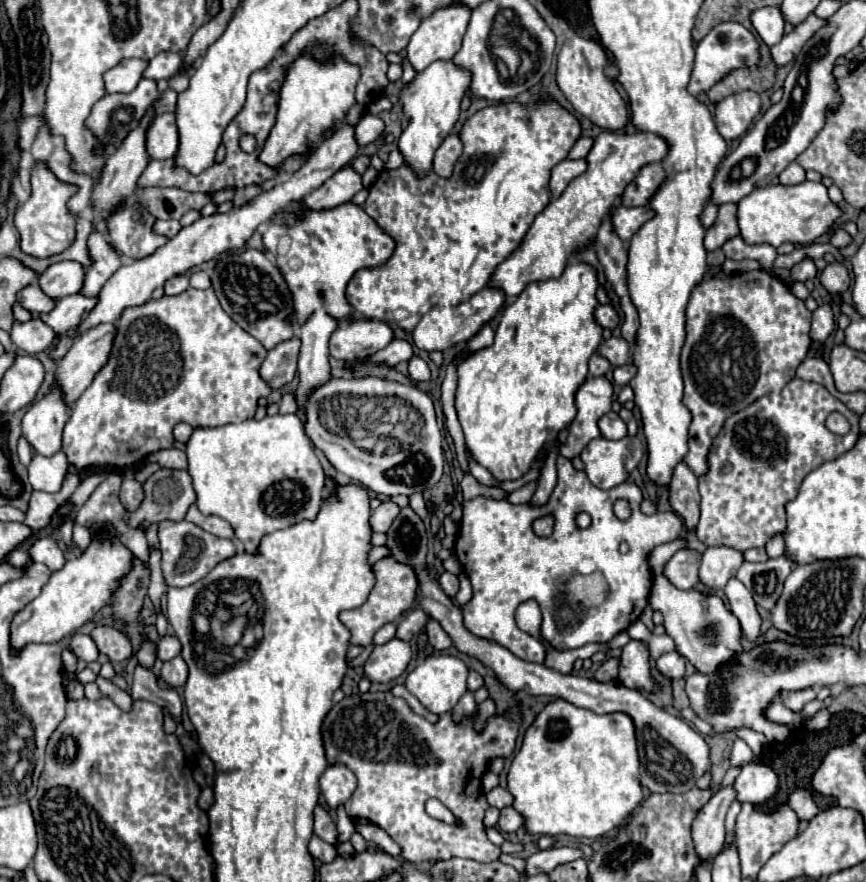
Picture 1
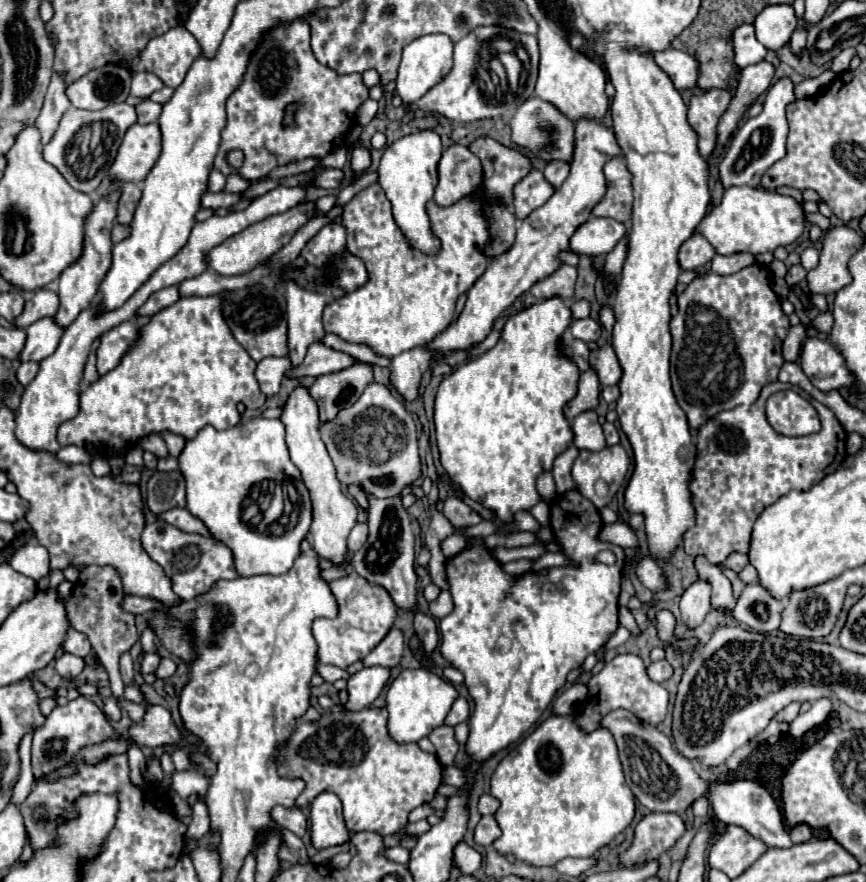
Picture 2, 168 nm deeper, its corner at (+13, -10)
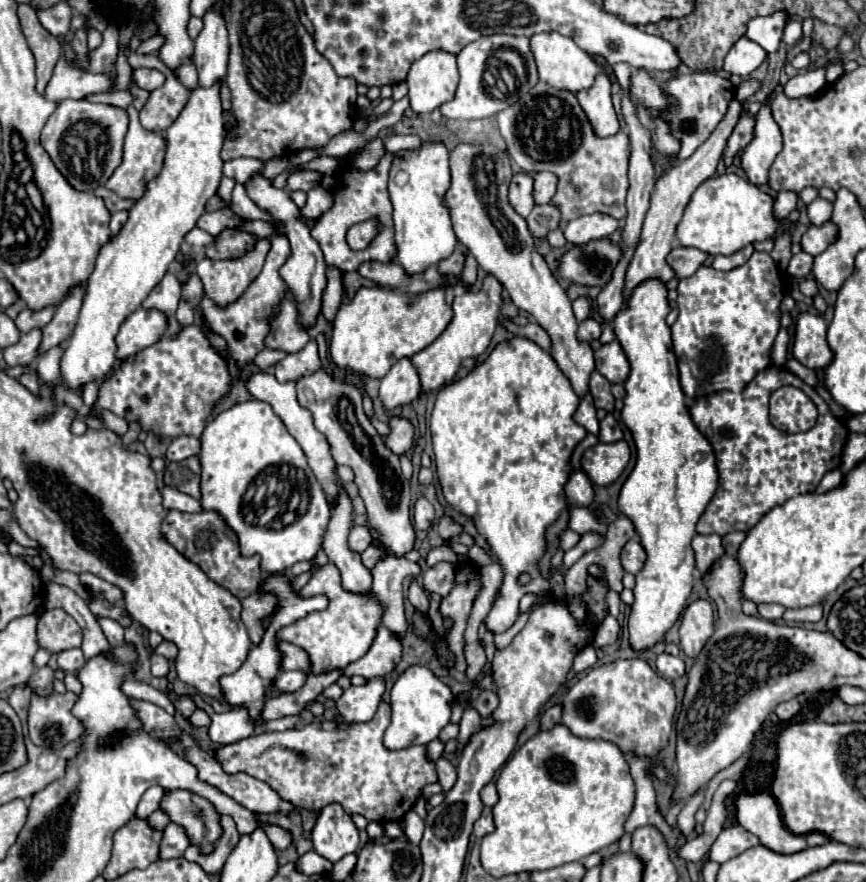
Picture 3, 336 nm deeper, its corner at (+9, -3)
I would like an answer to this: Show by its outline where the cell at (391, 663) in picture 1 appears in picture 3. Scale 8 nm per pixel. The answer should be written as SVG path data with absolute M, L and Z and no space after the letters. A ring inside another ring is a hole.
M372 679L362 687L350 687L336 701L336 709L346 723L366 723L374 717L380 697L384 693L384 681Z

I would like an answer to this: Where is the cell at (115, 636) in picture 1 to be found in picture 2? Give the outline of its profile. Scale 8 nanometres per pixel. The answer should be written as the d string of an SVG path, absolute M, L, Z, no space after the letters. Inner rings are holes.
M70 628L68 634L66 634L66 640L64 640L64 650L74 654L74 656L86 658L90 654L90 642L88 642L88 638L84 634Z

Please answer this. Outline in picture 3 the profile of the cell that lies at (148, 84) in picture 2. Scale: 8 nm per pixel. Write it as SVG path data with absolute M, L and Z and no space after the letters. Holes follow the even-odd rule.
M134 69L134 79L138 83L138 87L146 89L146 91L154 91L160 85L164 85L164 73L156 71L156 69Z

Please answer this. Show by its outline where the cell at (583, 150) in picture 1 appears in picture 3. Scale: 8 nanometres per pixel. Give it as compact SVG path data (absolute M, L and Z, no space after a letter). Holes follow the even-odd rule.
M544 171L534 175L534 205L544 205L556 193L556 175Z

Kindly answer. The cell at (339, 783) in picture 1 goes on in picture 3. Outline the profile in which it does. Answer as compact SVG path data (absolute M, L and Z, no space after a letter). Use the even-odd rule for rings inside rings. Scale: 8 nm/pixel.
M330 803L320 811L312 829L312 843L314 851L332 863L356 853L360 847L356 825L338 803Z

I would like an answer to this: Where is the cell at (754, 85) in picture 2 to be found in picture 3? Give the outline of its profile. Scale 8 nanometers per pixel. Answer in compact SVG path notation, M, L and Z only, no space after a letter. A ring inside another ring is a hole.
M744 81L740 83L740 87L736 89L736 97L732 99L730 107L728 107L728 113L726 117L722 119L722 123L716 127L716 131L708 137L708 141L704 145L700 145L696 149L696 153L692 157L688 157L686 161L680 161L676 163L676 167L668 169L666 173L662 173L656 181L656 187L652 191L652 199L650 199L650 209L646 213L646 219L644 219L644 227L642 227L642 235L640 235L640 245L636 247L634 255L632 255L632 261L626 269L626 277L624 277L624 303L628 303L628 297L632 295L632 291L648 281L648 279L660 279L664 283L668 283L670 279L674 279L674 271L668 267L666 263L666 255L672 251L674 247L674 233L676 233L676 225L680 223L680 217L682 217L682 211L686 207L686 203L690 201L690 195L696 191L696 187L706 181L708 177L712 177L716 173L716 165L724 153L724 147L726 147L726 141L734 129L734 125L738 123L738 117L740 117L740 111L742 111L742 105L740 101L750 97L752 93L756 93L760 87L758 81Z

